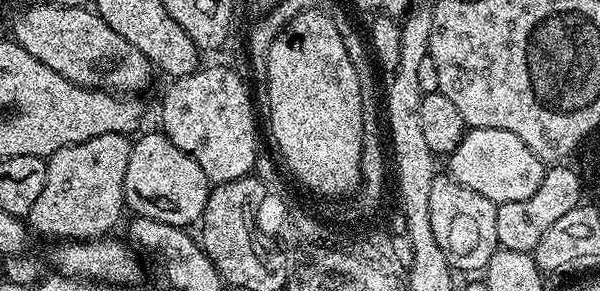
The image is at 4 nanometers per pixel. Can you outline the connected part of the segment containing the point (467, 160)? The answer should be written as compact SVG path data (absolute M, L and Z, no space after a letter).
M468 128L462 142L447 157L447 175L457 180L462 186L470 186L478 194L490 198L497 205L506 202L522 202L542 186L546 171L545 161L539 160L510 130L497 128Z

